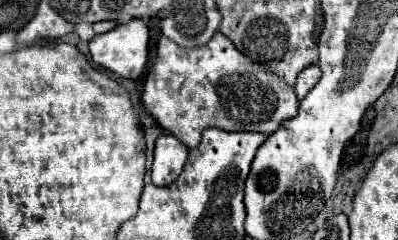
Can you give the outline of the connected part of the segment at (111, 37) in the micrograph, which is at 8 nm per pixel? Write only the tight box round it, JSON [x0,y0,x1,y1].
[90,18,148,80]

